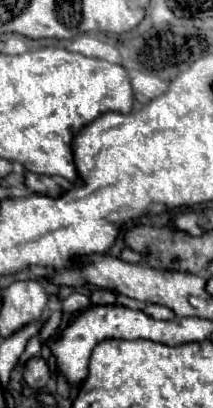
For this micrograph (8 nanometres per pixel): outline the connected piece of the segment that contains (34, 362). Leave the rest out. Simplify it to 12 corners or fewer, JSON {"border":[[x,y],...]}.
{"border":[[31,357],[23,365],[25,383],[39,391],[49,381],[43,357]]}

